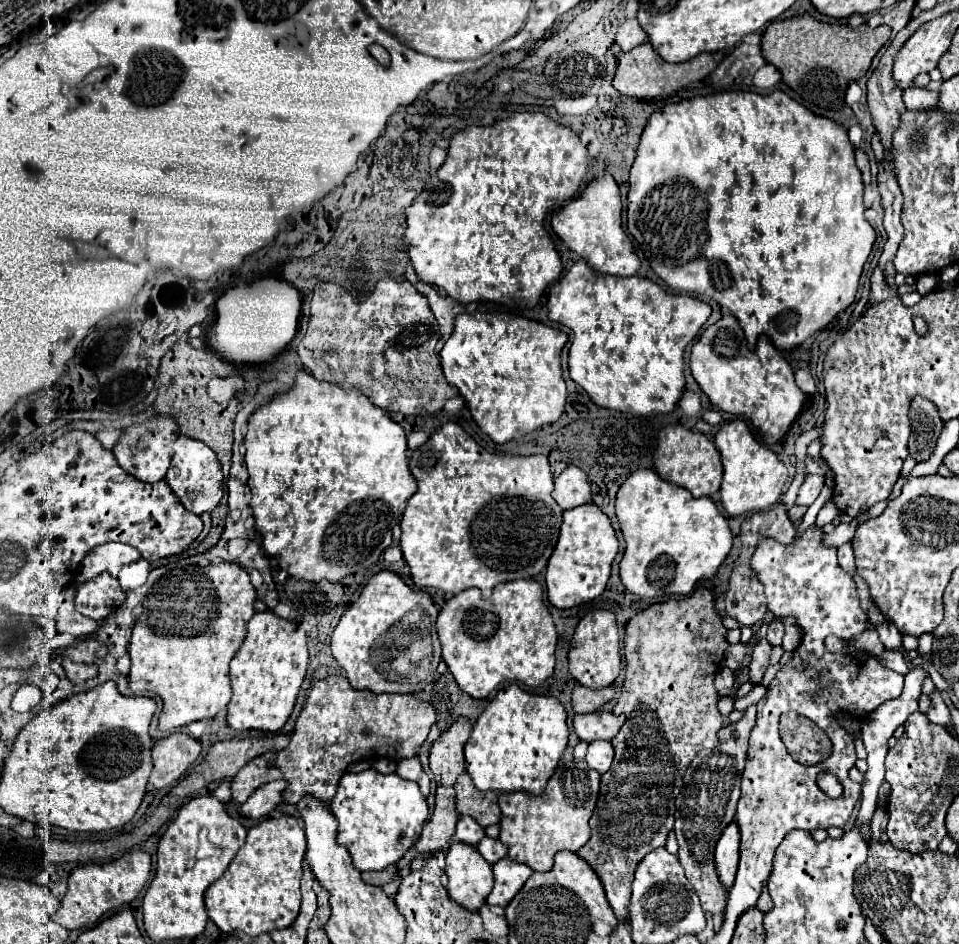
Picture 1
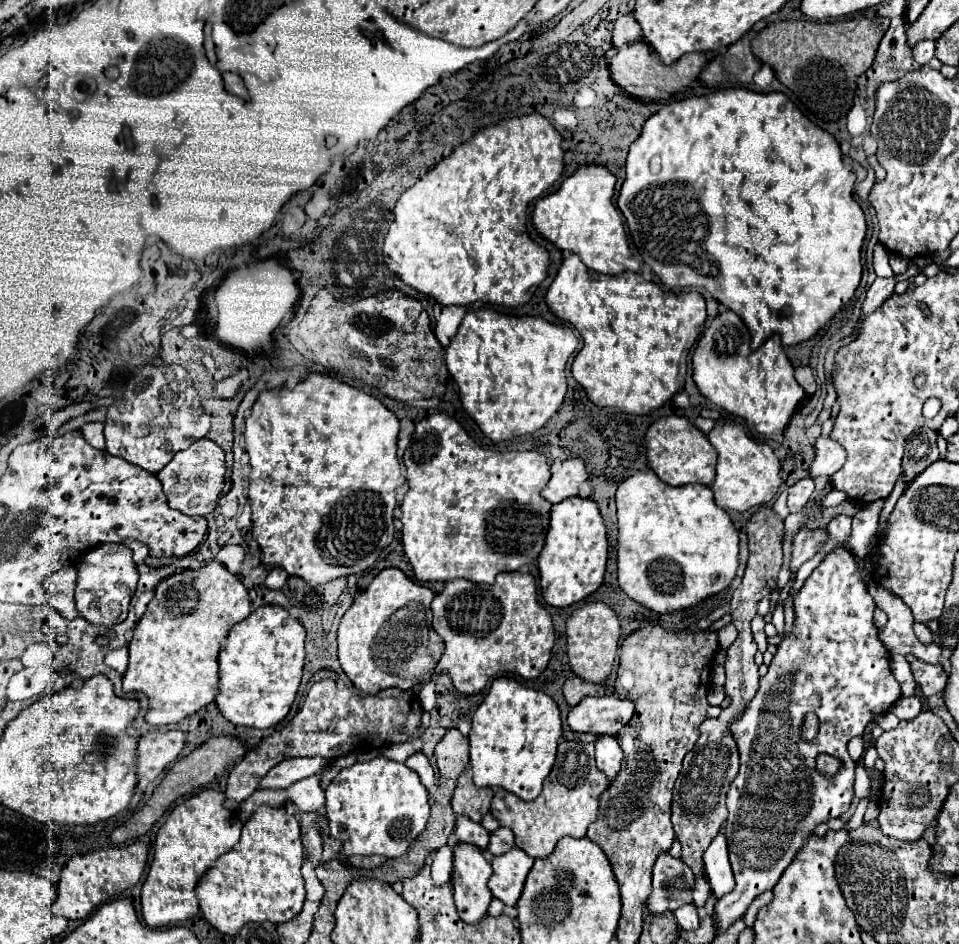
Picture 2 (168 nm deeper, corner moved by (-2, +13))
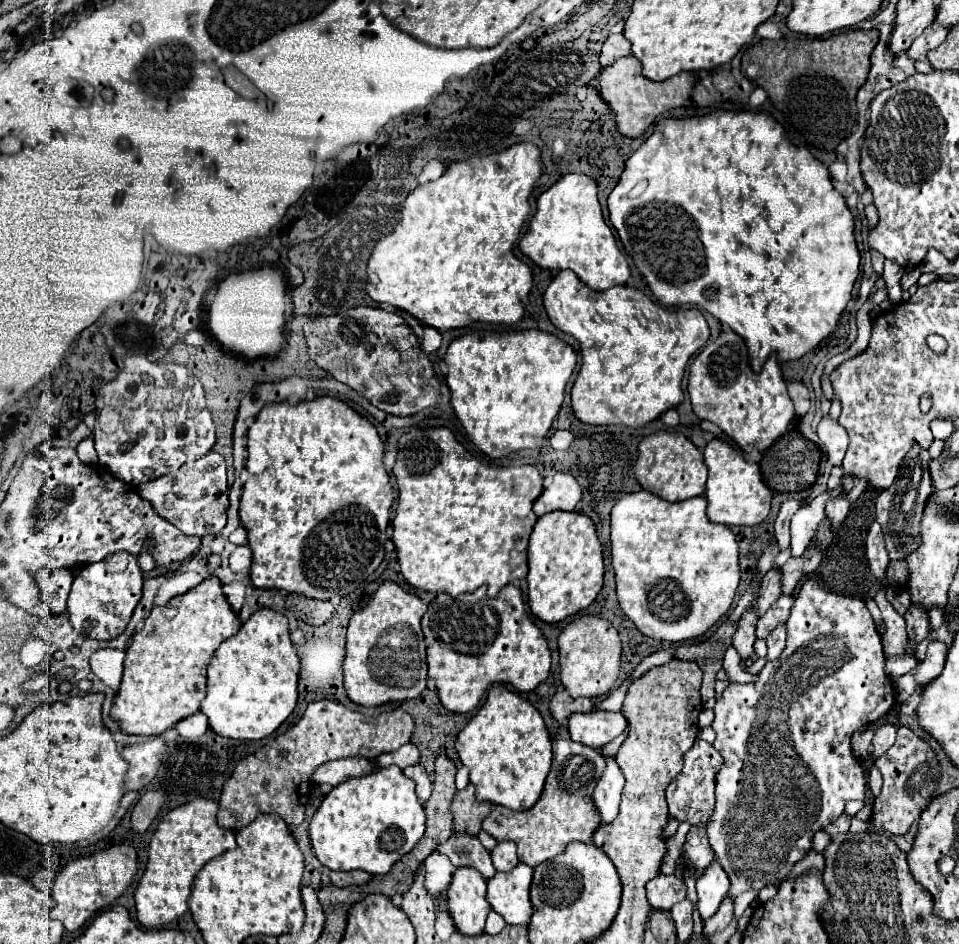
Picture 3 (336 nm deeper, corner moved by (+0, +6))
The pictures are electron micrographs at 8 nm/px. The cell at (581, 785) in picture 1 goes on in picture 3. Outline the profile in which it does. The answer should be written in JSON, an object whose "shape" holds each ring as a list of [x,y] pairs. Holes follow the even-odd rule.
{"shape":[[[573,747],[573,755],[565,757],[559,769],[551,771],[551,777],[555,779],[545,781],[545,789],[539,801],[529,811],[511,811],[507,807],[495,805],[489,817],[483,821],[483,829],[497,841],[515,841],[519,859],[531,867],[561,855],[571,841],[591,843],[591,837],[599,827],[599,817],[593,809],[593,791],[605,769],[605,759],[599,751],[597,757],[579,757]],[[571,763],[575,765],[575,771],[571,771]]]}

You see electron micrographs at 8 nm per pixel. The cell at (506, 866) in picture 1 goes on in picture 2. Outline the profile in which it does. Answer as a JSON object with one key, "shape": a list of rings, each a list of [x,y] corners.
{"shape":[[[513,848],[503,856],[495,856],[491,866],[493,876],[489,880],[489,888],[493,896],[503,900],[507,906],[515,906],[521,896],[523,882],[533,866],[533,858],[519,848]]]}

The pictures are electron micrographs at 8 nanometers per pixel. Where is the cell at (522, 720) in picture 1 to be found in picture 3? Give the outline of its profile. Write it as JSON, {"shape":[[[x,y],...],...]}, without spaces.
{"shape":[[[493,685],[487,693],[483,707],[473,715],[473,719],[459,731],[455,739],[455,749],[465,767],[469,767],[469,781],[475,785],[475,795],[479,801],[489,801],[493,805],[505,805],[513,811],[525,811],[533,807],[543,791],[545,777],[551,769],[551,739],[539,711],[525,699],[517,697],[503,685]]]}

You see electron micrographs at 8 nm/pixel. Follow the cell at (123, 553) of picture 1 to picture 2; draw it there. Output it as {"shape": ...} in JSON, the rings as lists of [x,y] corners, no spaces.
{"shape":[[[125,540],[125,546],[129,546],[129,548],[133,550],[133,560],[135,560],[137,564],[143,564],[143,560],[145,560],[147,554],[149,554],[147,546],[145,546],[145,544],[139,544],[137,540]]]}

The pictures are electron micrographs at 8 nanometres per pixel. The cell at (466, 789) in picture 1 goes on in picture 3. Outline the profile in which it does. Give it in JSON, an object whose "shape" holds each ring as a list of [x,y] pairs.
{"shape":[[[469,783],[463,791],[455,793],[451,813],[453,813],[453,829],[457,833],[469,833],[477,835],[481,831],[483,819],[491,813],[491,803],[477,801],[475,789]]]}

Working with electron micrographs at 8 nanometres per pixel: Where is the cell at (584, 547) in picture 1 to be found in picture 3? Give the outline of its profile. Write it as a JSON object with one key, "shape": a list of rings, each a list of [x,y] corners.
{"shape":[[[553,511],[537,519],[527,549],[527,601],[531,613],[545,623],[559,623],[589,607],[603,585],[603,549],[593,521],[583,513]]]}

